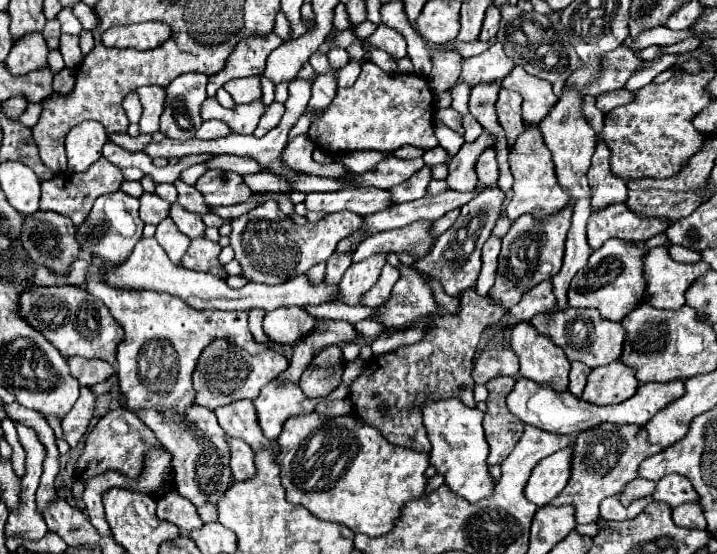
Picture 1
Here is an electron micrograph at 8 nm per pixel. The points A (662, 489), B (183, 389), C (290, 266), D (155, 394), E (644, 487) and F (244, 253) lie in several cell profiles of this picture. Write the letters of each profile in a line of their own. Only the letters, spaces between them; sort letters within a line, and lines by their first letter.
A
B D
C F
E

